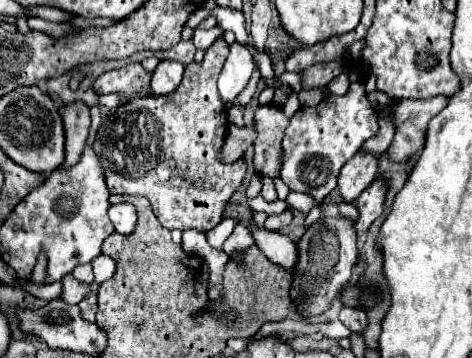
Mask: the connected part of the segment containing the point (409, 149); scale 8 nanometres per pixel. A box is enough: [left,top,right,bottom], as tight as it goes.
[388,96,446,162]

